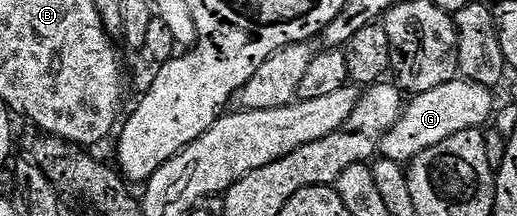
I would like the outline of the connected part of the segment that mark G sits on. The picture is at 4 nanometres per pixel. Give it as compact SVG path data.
M456 79L449 83L441 83L441 87L433 87L433 91L416 93L403 106L403 114L389 127L389 131L381 139L379 153L390 161L409 163L421 151L429 147L437 147L437 143L445 143L449 135L457 135L457 131L477 129L492 120L497 109L497 102L490 88L486 85L475 85L466 79Z

